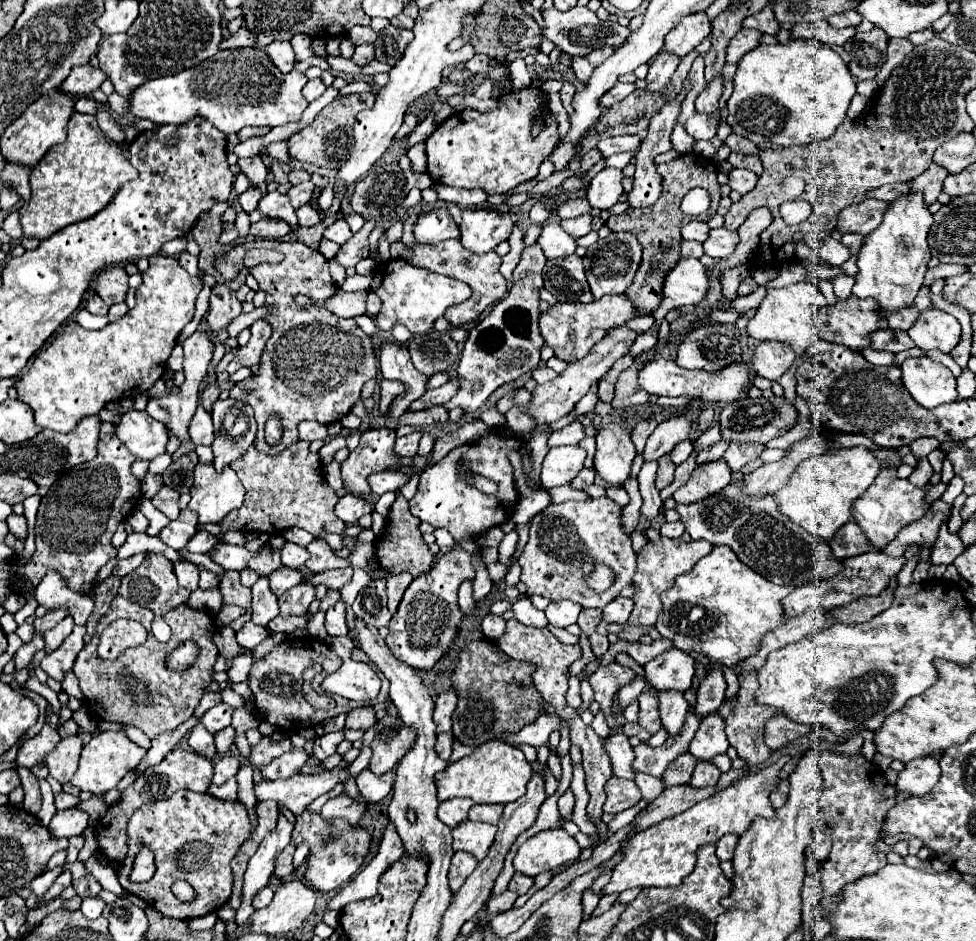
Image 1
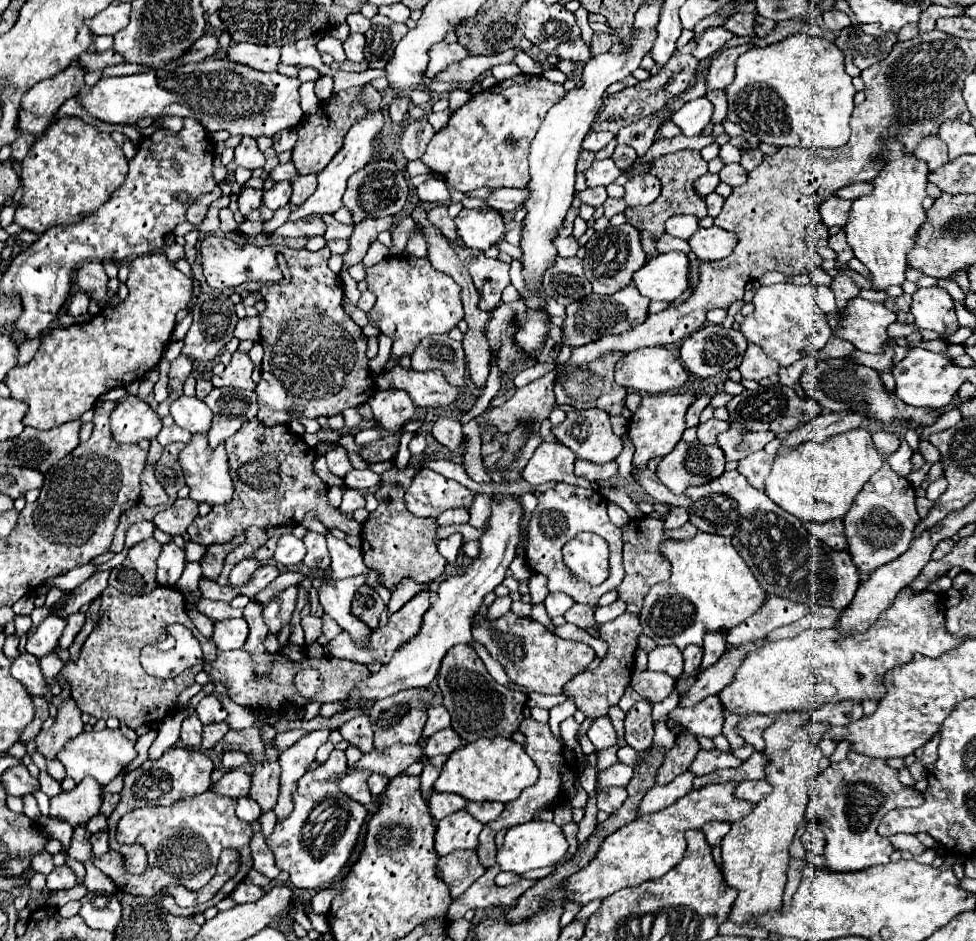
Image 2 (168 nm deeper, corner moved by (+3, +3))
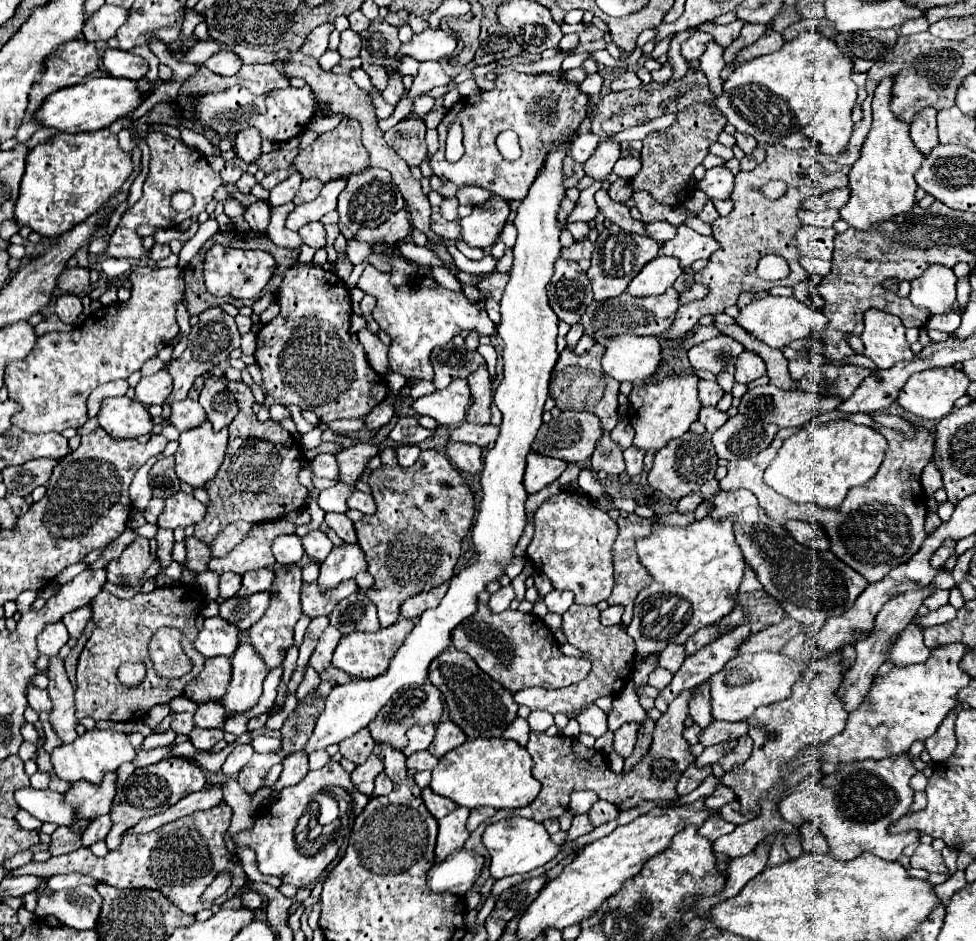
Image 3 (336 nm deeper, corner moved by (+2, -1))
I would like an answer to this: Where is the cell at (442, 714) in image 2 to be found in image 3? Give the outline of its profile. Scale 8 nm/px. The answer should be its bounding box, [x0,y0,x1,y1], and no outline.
[404,724,434,756]

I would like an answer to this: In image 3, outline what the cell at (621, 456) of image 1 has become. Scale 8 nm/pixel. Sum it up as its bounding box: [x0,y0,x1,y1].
[530,412,602,462]

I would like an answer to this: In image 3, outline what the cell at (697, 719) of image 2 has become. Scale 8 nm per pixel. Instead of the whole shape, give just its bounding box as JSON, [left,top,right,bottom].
[690,682,710,728]

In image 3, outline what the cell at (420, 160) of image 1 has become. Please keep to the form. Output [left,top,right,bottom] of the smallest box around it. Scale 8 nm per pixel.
[384,116,426,166]

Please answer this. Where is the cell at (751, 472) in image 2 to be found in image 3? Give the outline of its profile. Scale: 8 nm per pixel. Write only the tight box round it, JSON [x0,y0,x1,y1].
[720,426,934,582]

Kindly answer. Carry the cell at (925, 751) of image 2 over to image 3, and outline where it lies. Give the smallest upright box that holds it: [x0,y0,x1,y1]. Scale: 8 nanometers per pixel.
[926,710,956,762]

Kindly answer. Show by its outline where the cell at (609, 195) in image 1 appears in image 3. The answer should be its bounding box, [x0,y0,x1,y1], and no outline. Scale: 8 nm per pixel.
[584,136,620,180]

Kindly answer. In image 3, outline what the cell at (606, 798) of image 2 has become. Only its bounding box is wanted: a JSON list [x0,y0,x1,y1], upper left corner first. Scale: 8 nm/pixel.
[588,800,618,826]

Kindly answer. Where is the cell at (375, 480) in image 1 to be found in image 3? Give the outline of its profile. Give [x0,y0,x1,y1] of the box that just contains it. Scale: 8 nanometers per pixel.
[316,484,354,512]

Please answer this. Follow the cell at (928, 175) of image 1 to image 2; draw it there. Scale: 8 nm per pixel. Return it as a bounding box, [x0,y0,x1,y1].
[915,136,949,170]

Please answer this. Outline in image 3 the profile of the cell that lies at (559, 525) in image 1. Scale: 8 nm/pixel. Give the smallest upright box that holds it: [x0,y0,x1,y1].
[526,490,618,604]

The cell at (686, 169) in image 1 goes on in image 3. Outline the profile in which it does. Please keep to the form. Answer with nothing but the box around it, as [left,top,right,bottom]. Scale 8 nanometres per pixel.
[630,104,726,206]

